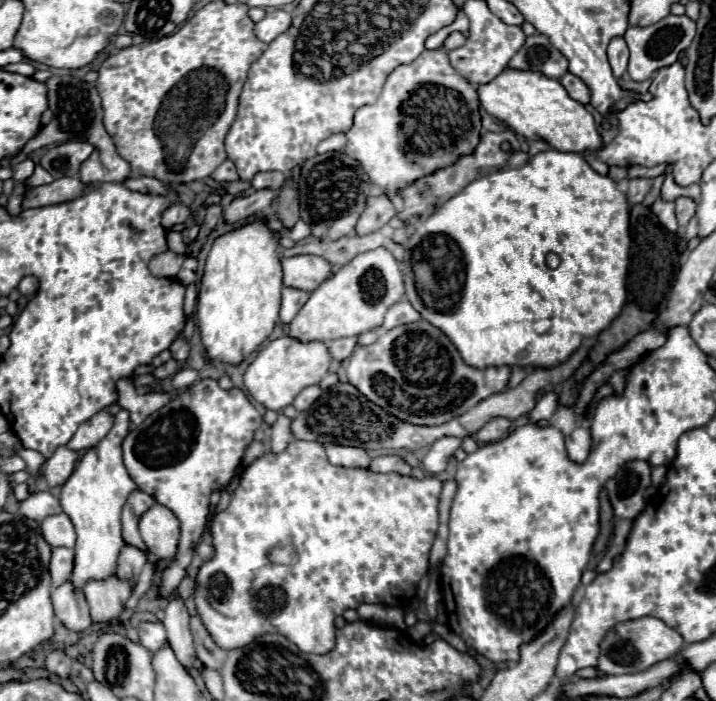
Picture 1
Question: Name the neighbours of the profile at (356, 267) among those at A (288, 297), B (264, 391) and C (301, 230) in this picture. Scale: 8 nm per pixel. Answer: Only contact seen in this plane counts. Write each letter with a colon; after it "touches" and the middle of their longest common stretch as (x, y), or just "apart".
A: touches (299, 311)
B: touches (302, 340)
C: apart

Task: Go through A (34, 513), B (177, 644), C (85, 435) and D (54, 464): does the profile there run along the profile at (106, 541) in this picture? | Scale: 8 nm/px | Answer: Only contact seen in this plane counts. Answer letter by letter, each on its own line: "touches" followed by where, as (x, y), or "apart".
A: touches (59, 503)
B: apart
C: touches (104, 436)
D: touches (69, 475)

